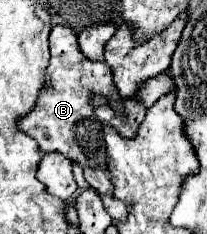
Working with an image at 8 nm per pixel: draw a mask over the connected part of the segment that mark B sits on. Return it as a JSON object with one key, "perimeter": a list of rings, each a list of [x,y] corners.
{"perimeter":[[[54,26],[50,32],[50,66],[46,70],[48,76],[48,86],[42,90],[38,106],[34,108],[34,112],[30,112],[26,118],[18,120],[18,128],[28,134],[30,138],[34,138],[38,142],[40,152],[44,154],[52,154],[58,152],[62,156],[66,156],[70,162],[78,164],[80,168],[106,168],[108,164],[108,156],[106,156],[106,142],[104,142],[104,126],[98,122],[96,114],[94,114],[94,106],[92,106],[92,96],[102,96],[106,98],[108,106],[124,116],[124,100],[116,100],[118,98],[118,90],[112,82],[112,72],[108,68],[106,62],[90,62],[80,50],[78,50],[78,42],[76,42],[76,32],[72,28],[66,26]]]}

